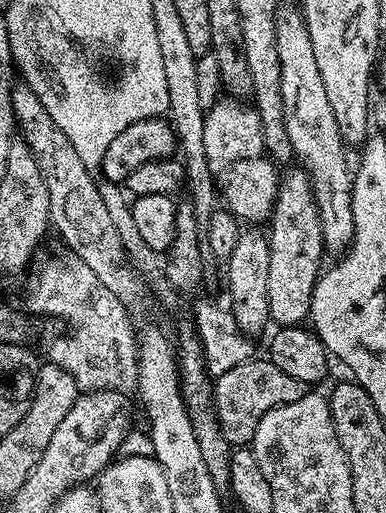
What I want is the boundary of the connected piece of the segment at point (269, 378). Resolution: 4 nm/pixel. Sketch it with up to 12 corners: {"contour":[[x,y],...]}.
{"contour":[[266,357],[217,376],[214,415],[234,449],[308,384]]}

